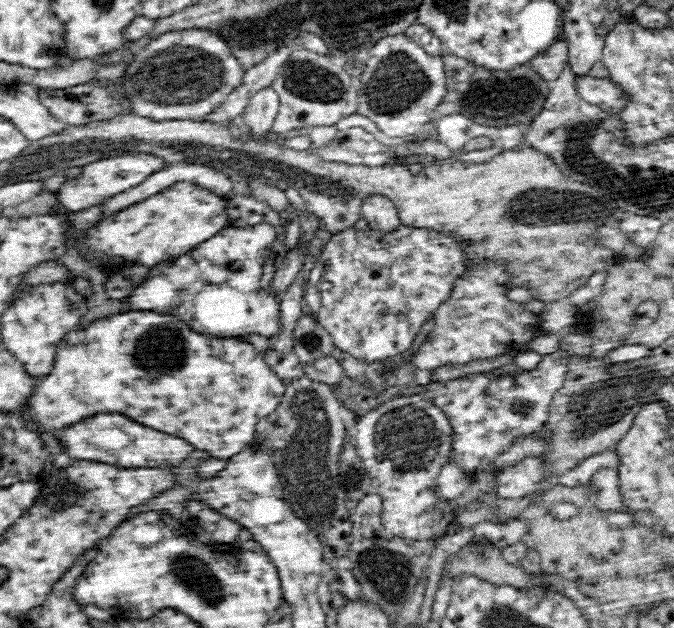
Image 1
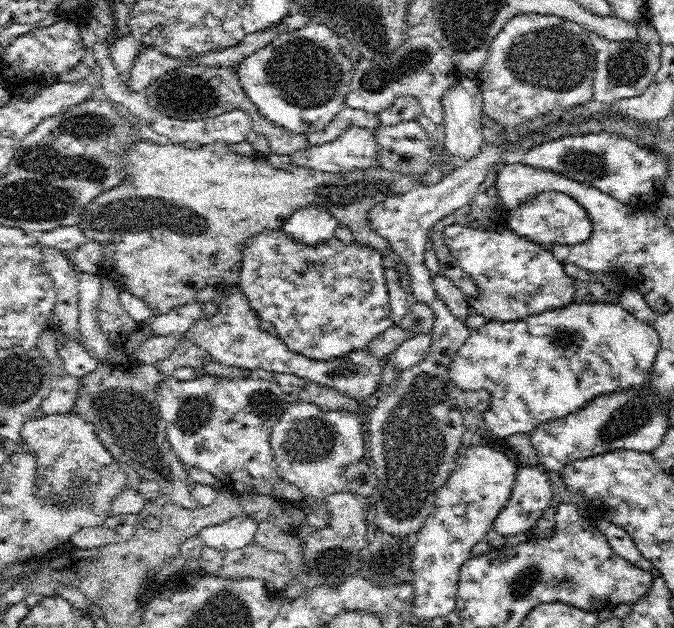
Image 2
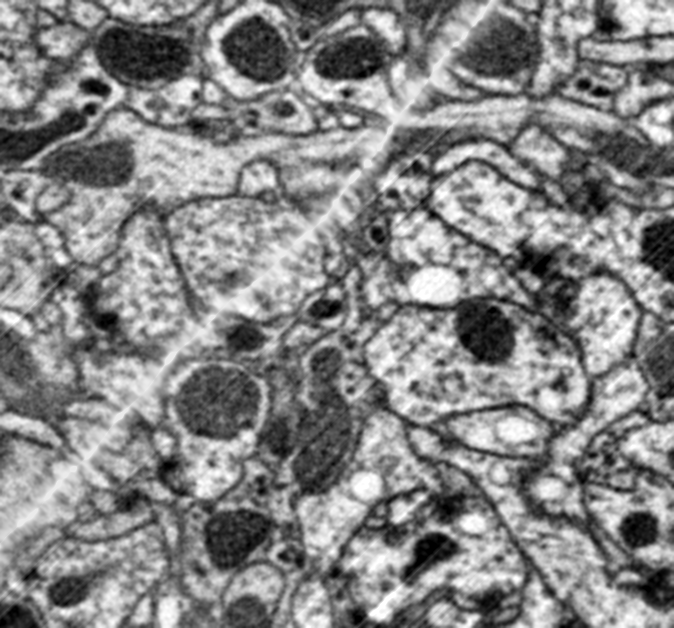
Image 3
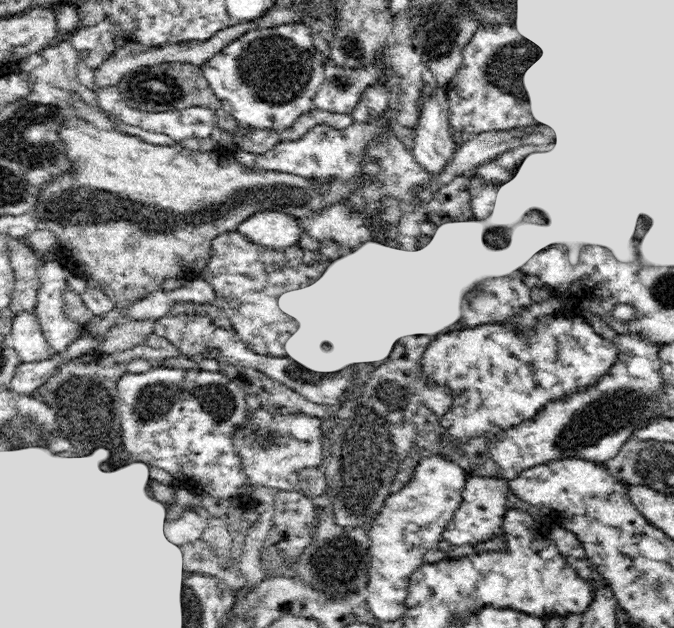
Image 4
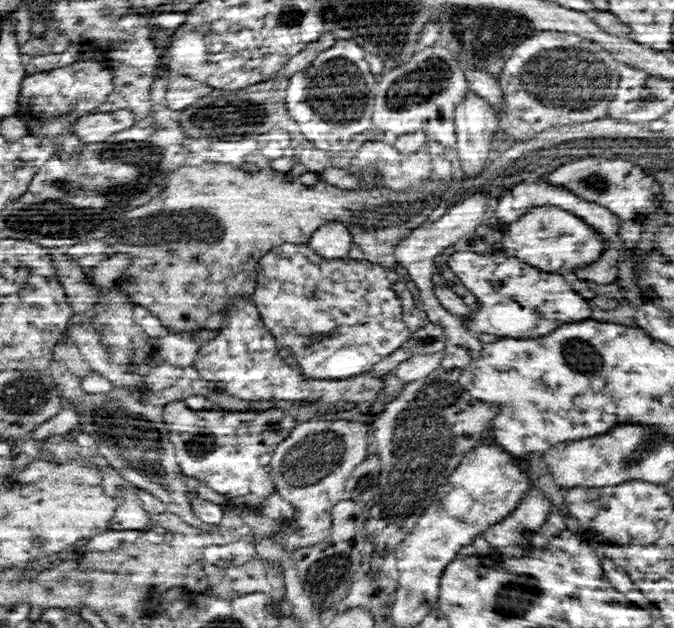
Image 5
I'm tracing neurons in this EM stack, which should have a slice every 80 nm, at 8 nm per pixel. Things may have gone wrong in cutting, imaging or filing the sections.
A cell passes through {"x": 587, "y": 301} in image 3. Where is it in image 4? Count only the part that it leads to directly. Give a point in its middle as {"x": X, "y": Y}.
{"x": 593, "y": 425}

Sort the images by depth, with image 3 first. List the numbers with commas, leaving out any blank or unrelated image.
3, 1, 5, 2, 4

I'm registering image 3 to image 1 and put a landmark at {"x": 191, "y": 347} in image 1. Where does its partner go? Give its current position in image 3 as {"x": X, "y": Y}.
{"x": 457, "y": 322}

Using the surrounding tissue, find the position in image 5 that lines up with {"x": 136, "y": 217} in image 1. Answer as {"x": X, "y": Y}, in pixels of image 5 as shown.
{"x": 580, "y": 229}

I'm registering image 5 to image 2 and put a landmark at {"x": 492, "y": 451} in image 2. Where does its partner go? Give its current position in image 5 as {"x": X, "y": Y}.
{"x": 501, "y": 460}

